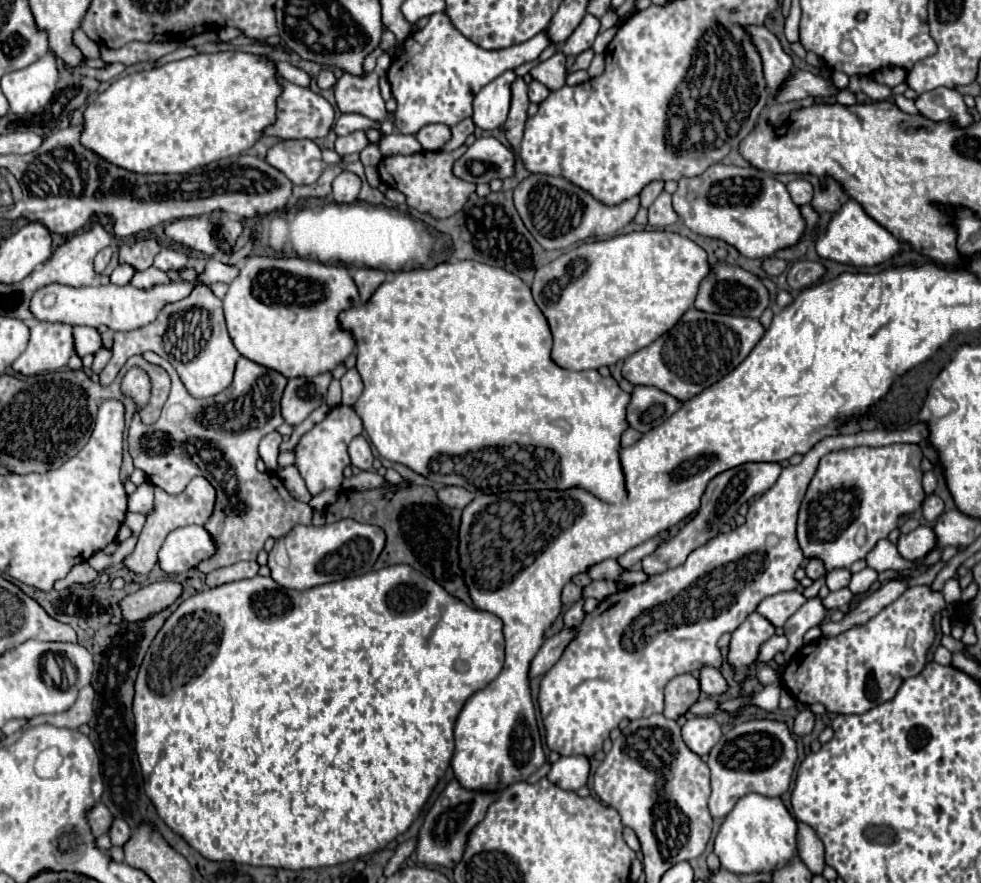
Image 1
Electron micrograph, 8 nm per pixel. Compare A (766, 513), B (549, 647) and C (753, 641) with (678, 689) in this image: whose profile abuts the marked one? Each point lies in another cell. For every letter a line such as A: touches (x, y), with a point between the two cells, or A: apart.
A: touches (668, 681)
B: apart
C: apart

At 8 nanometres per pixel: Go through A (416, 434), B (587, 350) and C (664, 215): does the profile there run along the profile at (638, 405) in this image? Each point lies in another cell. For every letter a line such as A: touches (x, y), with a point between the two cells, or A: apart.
A: touches (625, 411)
B: apart
C: apart

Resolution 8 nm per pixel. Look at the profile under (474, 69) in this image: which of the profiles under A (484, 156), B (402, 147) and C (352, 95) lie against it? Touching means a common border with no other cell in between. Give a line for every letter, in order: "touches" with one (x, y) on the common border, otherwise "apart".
A: apart
B: touches (404, 133)
C: touches (389, 66)

